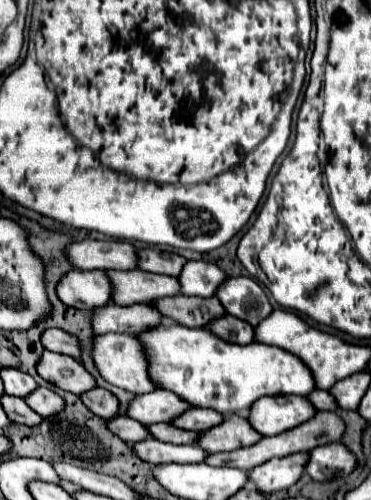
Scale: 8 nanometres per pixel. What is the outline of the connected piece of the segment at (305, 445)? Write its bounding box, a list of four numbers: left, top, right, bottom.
[205,411,345,471]

